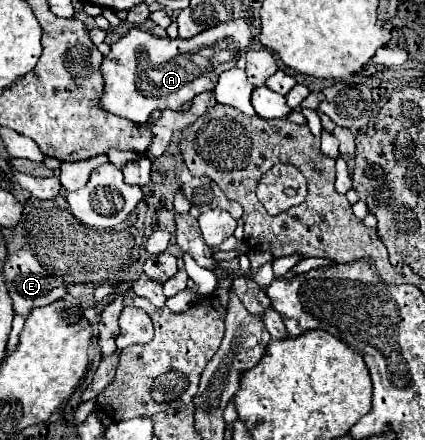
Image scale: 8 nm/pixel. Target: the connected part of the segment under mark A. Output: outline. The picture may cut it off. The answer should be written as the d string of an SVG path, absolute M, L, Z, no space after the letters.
M243 19L219 23L191 39L157 37L143 29L131 29L125 37L111 43L109 55L101 61L103 95L97 105L133 123L145 123L155 109L179 111L195 95L213 91L219 75L235 67L249 41L251 29Z

